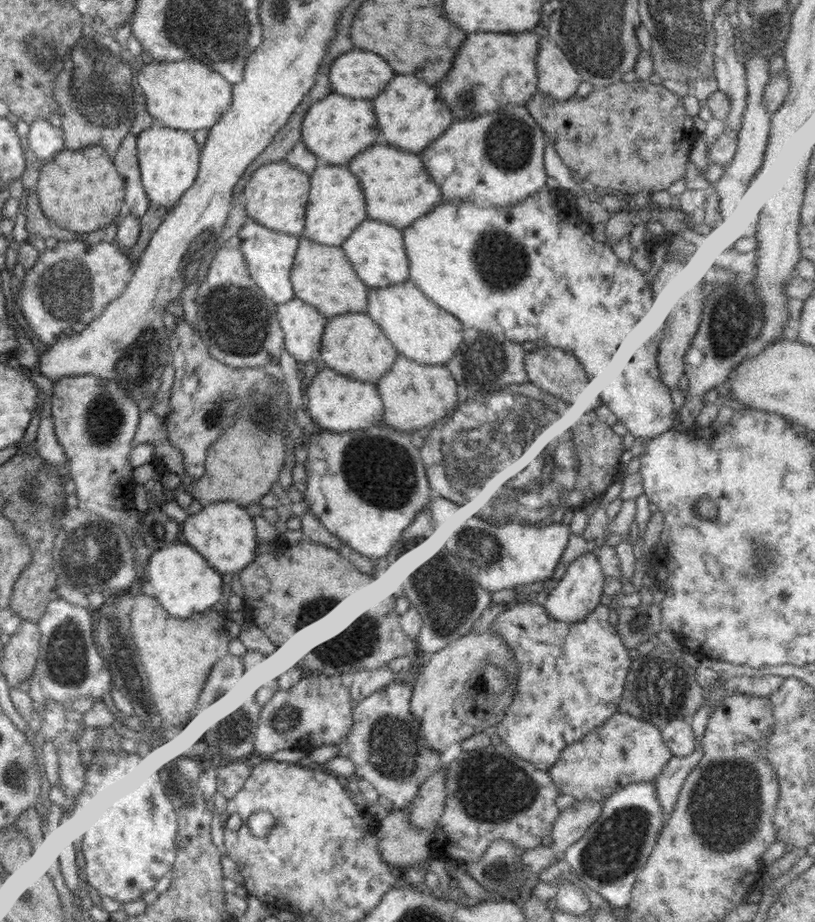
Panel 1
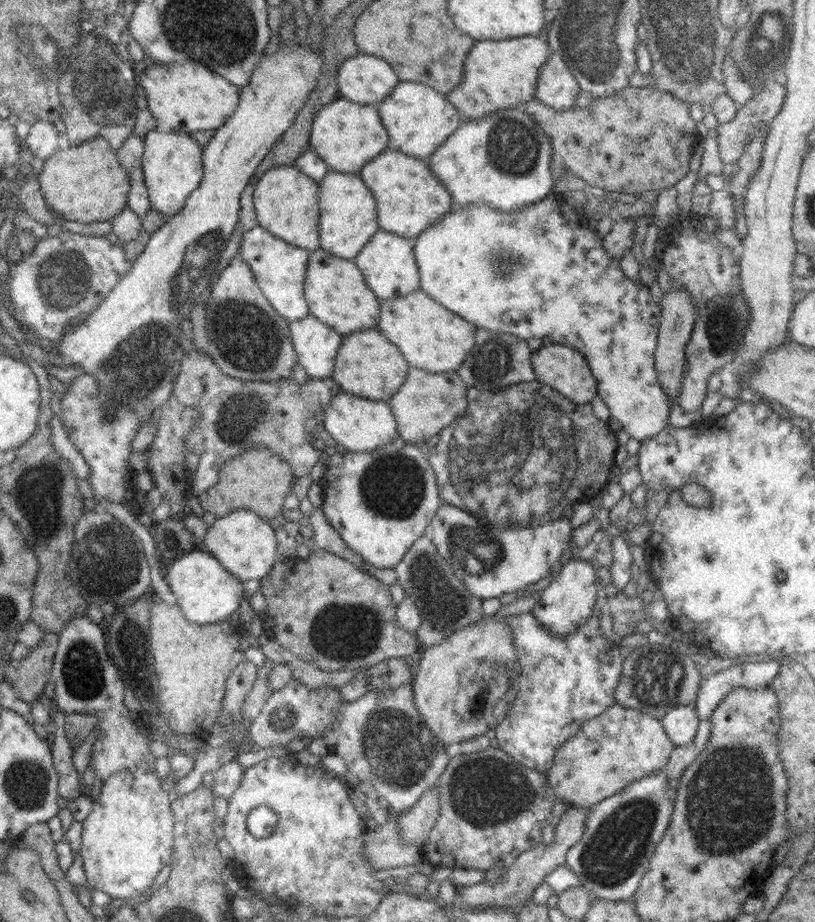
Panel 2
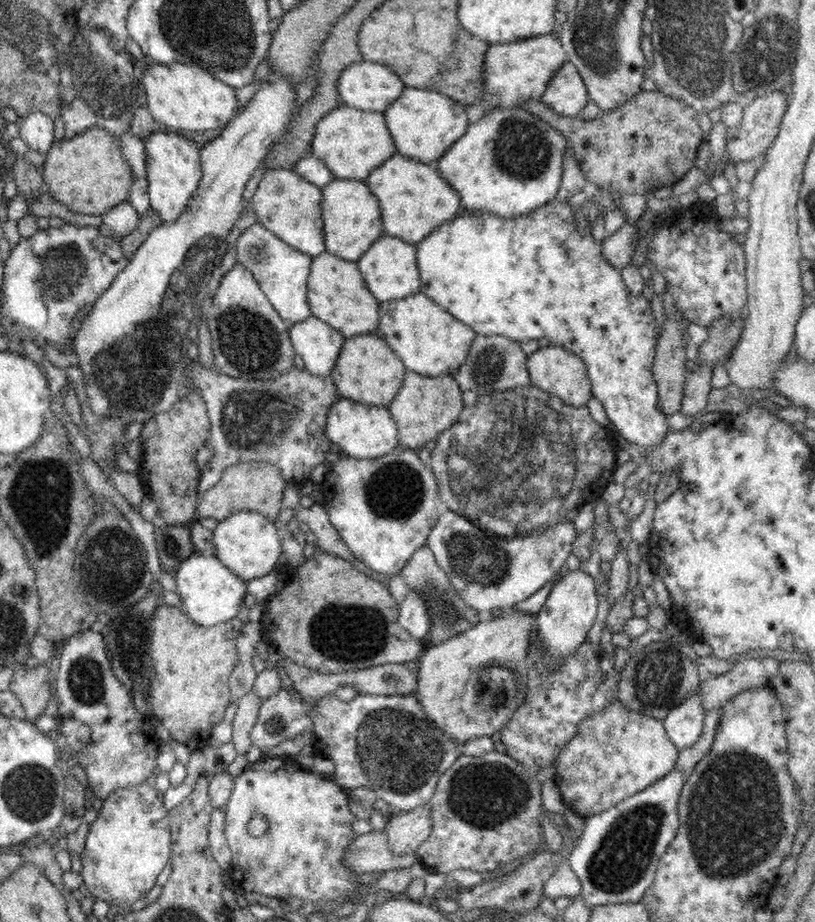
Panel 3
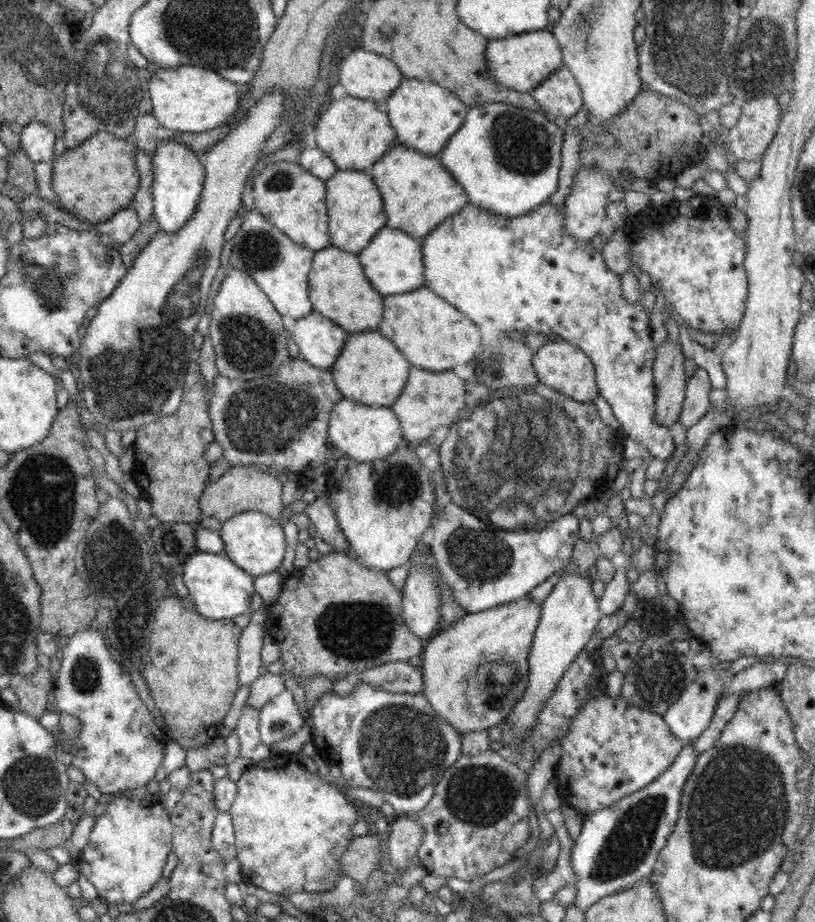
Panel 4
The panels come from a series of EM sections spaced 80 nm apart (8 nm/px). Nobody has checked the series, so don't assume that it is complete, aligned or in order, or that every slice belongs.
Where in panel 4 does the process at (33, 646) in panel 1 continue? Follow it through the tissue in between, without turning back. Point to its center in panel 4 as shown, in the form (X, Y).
(32, 692)

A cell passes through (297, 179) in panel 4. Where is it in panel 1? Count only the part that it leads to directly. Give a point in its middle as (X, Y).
(276, 196)

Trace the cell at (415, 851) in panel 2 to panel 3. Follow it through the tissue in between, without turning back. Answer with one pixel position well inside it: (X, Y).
(368, 854)

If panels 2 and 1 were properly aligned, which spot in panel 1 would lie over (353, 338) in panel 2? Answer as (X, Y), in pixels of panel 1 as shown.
(340, 319)

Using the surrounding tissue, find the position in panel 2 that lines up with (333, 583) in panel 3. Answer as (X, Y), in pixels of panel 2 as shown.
(335, 581)

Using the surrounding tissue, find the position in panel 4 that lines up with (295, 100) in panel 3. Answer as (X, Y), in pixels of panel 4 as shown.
(297, 92)

